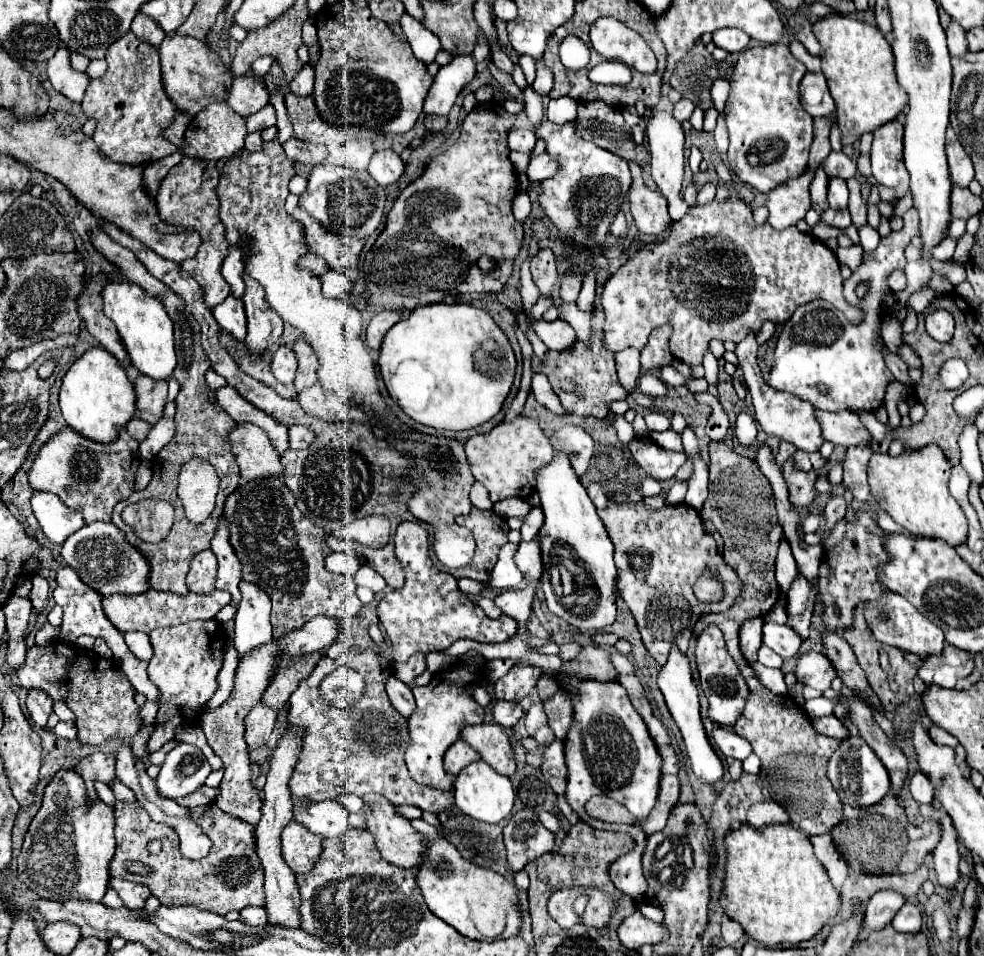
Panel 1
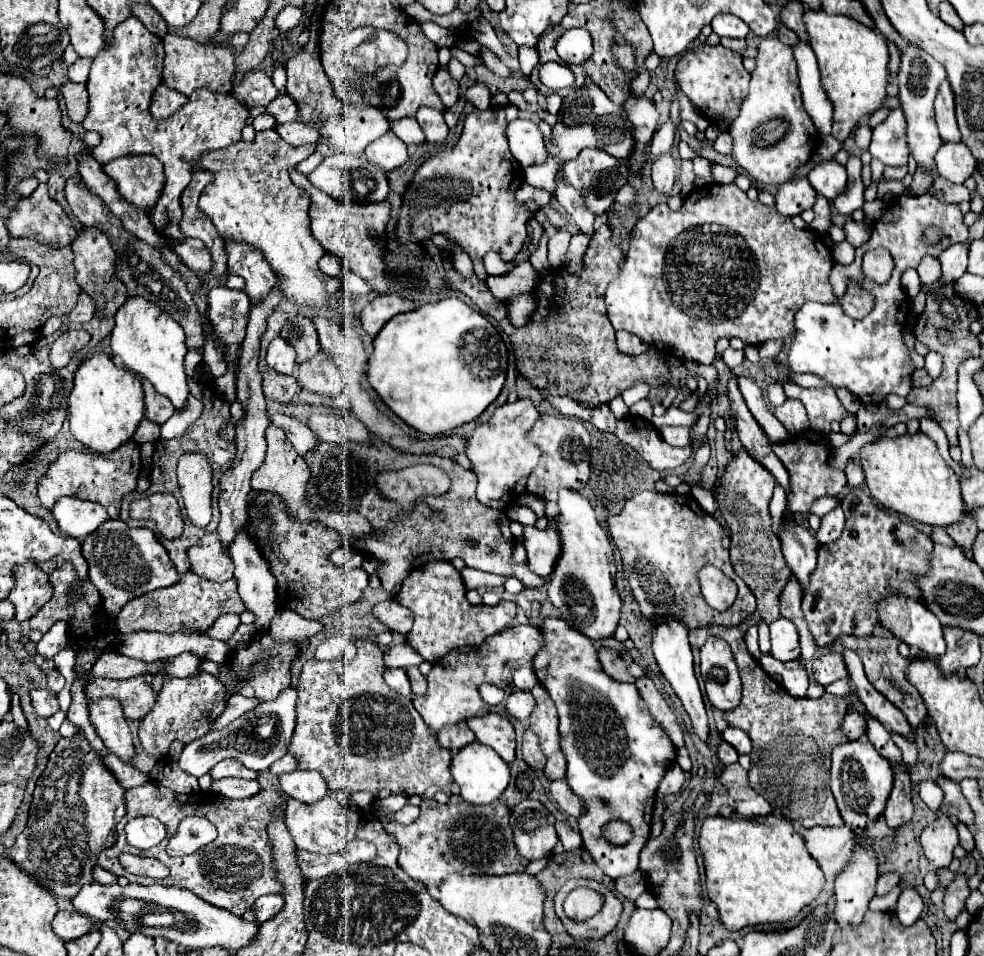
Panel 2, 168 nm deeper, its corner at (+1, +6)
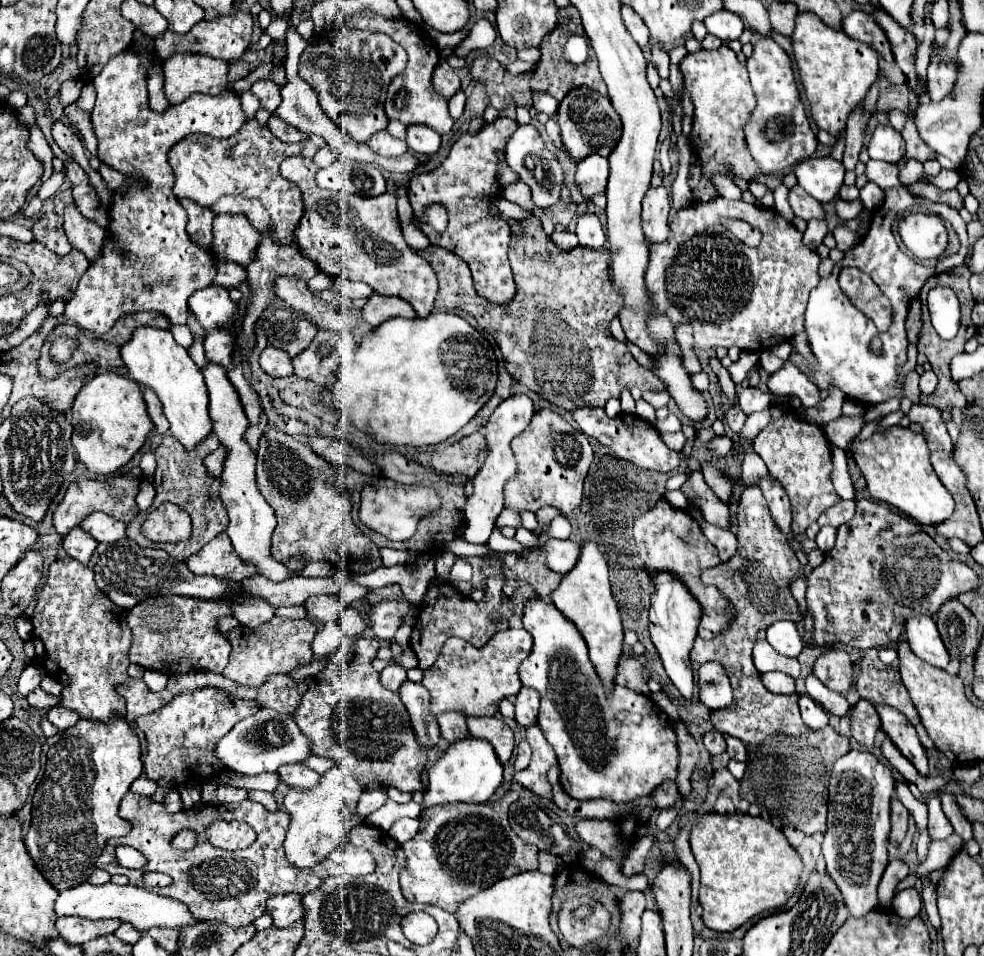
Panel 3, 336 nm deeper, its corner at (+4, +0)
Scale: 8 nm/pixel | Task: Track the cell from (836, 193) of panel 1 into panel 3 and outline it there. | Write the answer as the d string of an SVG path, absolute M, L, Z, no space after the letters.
M810 157L794 169L798 185L820 203L830 203L844 183L844 165L832 157Z

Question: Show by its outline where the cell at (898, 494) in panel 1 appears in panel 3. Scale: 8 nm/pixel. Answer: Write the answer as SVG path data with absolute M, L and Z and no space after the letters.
M894 425L884 431L876 431L870 439L854 441L852 453L858 469L866 479L870 495L876 501L884 501L900 509L920 525L936 525L940 521L946 521L954 513L952 495L936 477L930 465L926 441L920 433L914 433L908 427Z

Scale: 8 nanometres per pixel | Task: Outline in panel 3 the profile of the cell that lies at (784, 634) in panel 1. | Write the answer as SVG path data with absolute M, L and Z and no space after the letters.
M776 621L768 627L768 643L786 657L798 657L804 649L802 637L794 621Z

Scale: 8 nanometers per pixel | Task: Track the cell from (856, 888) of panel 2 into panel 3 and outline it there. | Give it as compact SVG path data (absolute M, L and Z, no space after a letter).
M852 749L834 763L828 799L828 829L822 855L826 869L844 893L852 917L862 917L878 905L878 883L888 865L890 801L894 793L892 769L868 749Z

